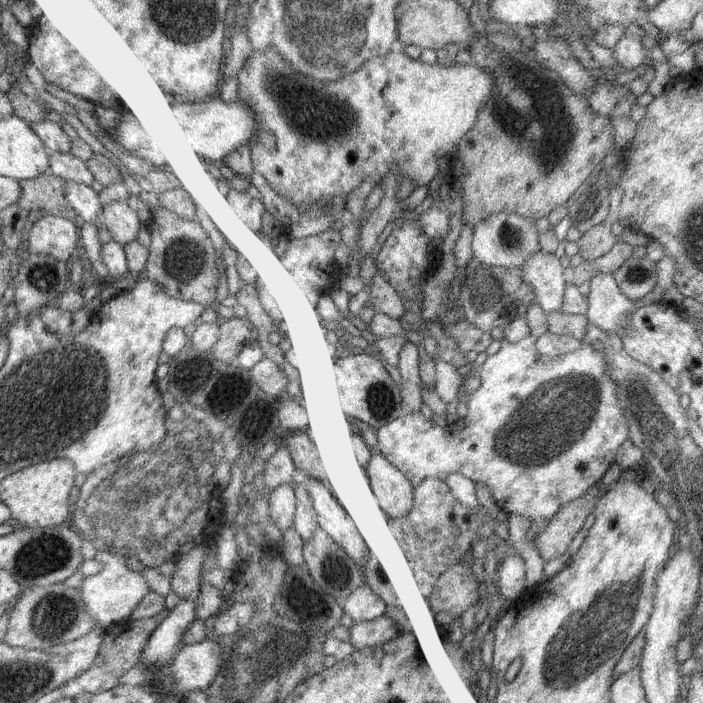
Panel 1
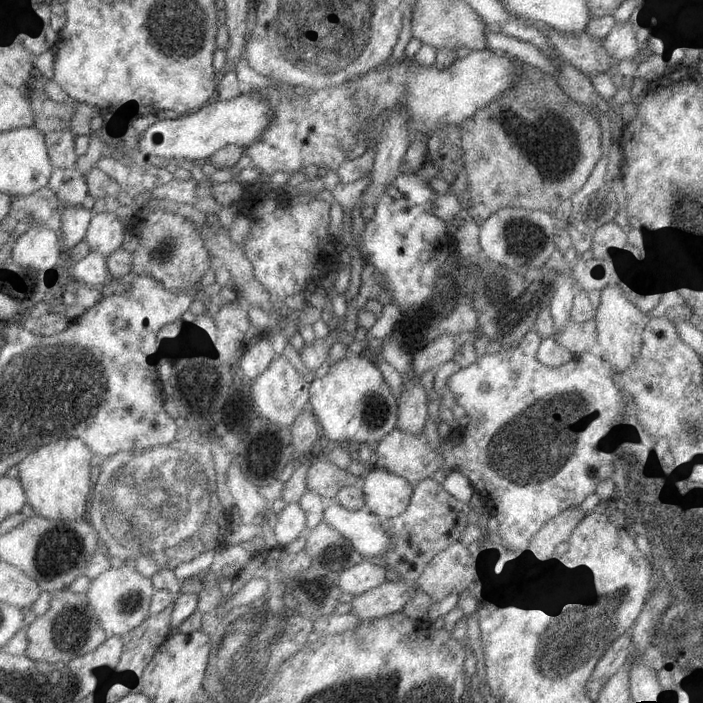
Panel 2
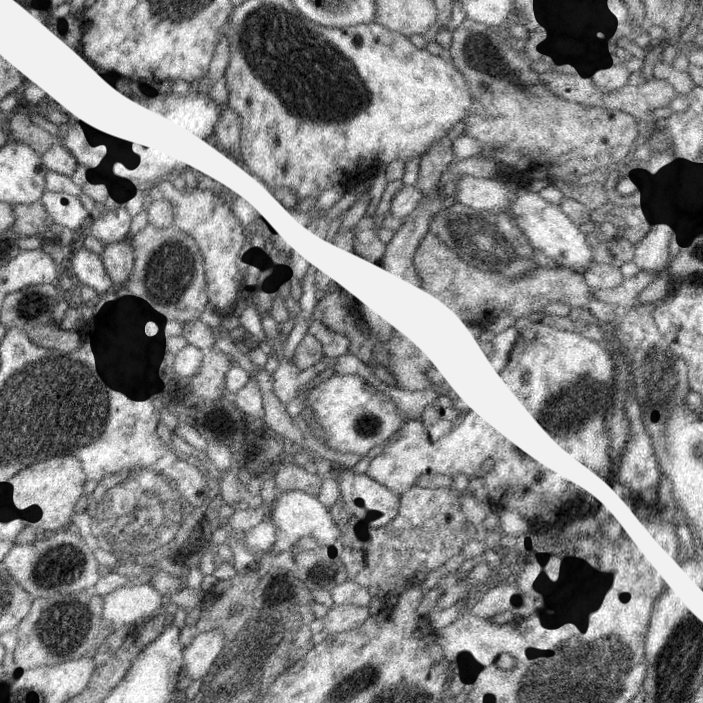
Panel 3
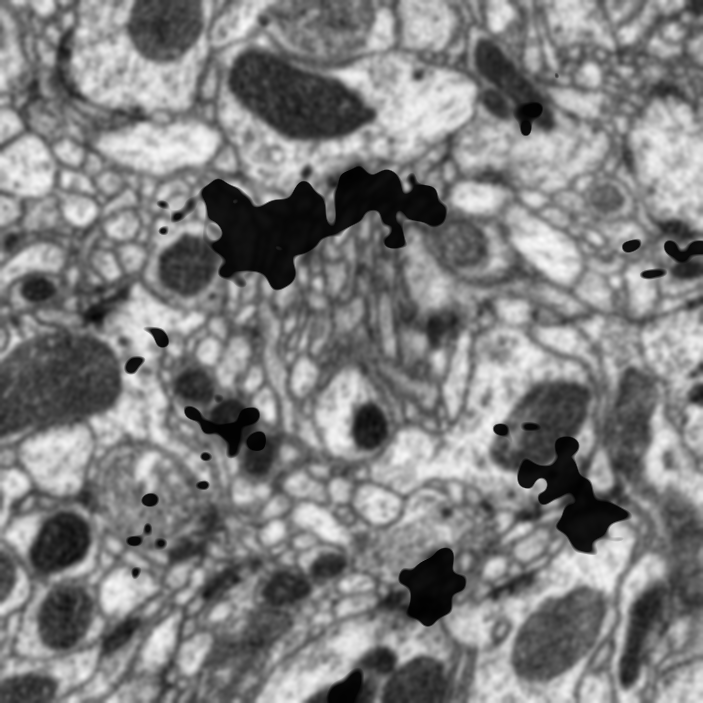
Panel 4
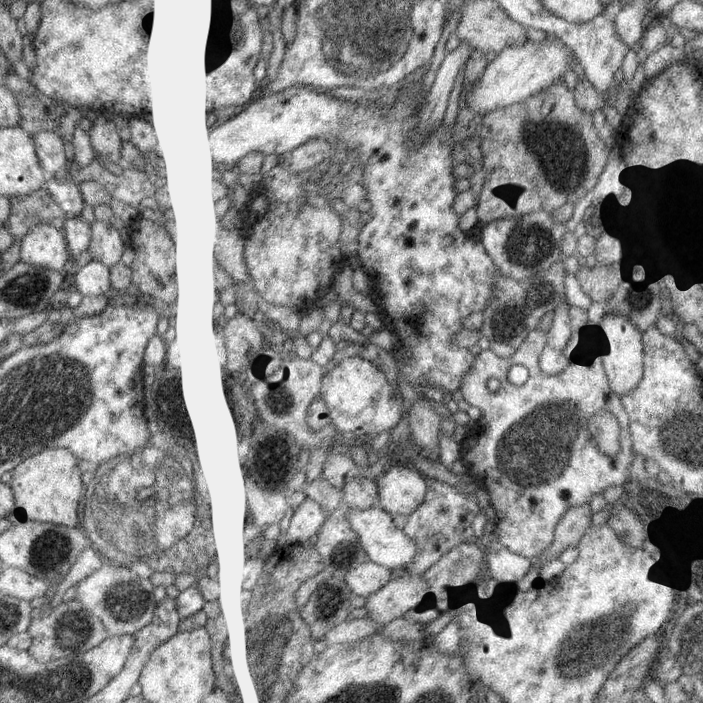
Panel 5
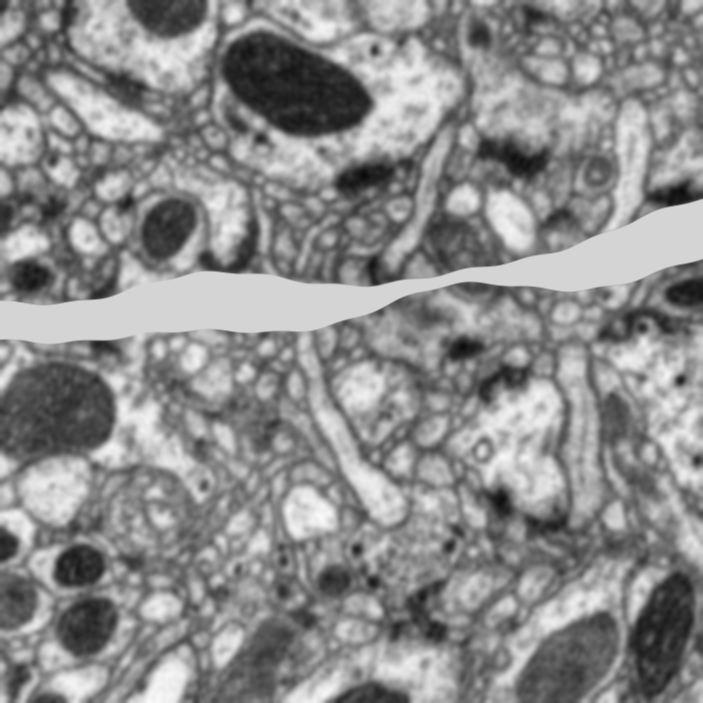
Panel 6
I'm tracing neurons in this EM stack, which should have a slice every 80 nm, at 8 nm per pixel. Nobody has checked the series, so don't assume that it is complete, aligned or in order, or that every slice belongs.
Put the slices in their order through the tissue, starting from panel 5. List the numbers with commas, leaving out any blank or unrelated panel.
5, 2, 1, 4, 3, 6

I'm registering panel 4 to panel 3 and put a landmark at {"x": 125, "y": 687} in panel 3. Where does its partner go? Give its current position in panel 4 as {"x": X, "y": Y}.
{"x": 127, "y": 678}

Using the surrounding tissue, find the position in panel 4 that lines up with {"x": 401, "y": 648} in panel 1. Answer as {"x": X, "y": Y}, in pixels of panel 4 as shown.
{"x": 392, "y": 614}

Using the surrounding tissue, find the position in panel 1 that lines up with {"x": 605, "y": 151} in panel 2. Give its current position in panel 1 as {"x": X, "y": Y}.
{"x": 605, "y": 155}

